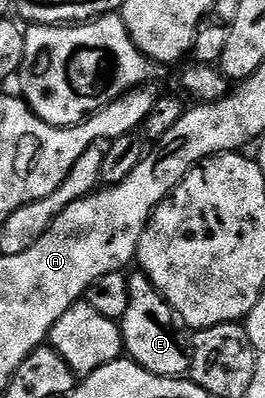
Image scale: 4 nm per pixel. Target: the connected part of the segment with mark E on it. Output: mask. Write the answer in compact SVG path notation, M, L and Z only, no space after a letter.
M134 271L129 274L129 278L130 302L120 322L122 344L129 360L157 377L185 378L190 371L187 326L183 325L178 312L162 298L158 288L147 279L145 273Z

